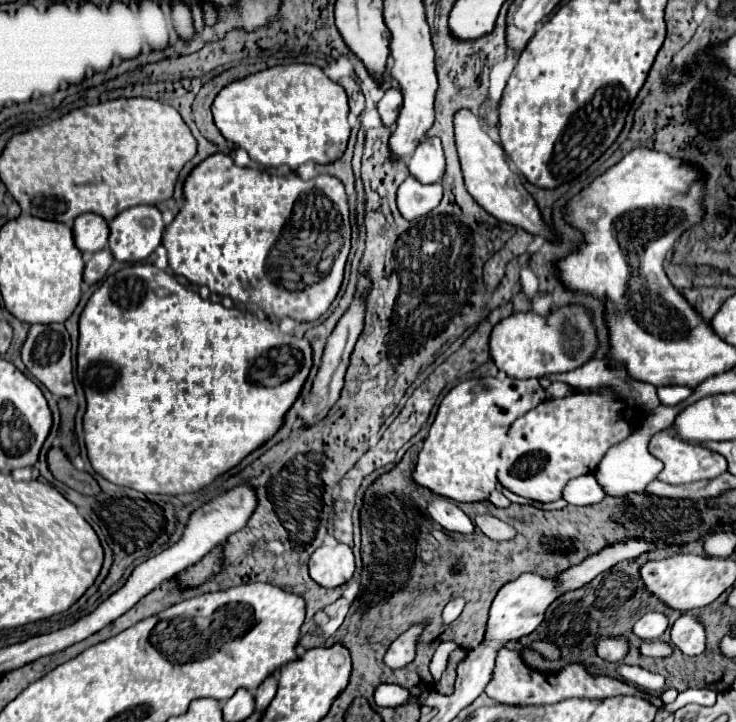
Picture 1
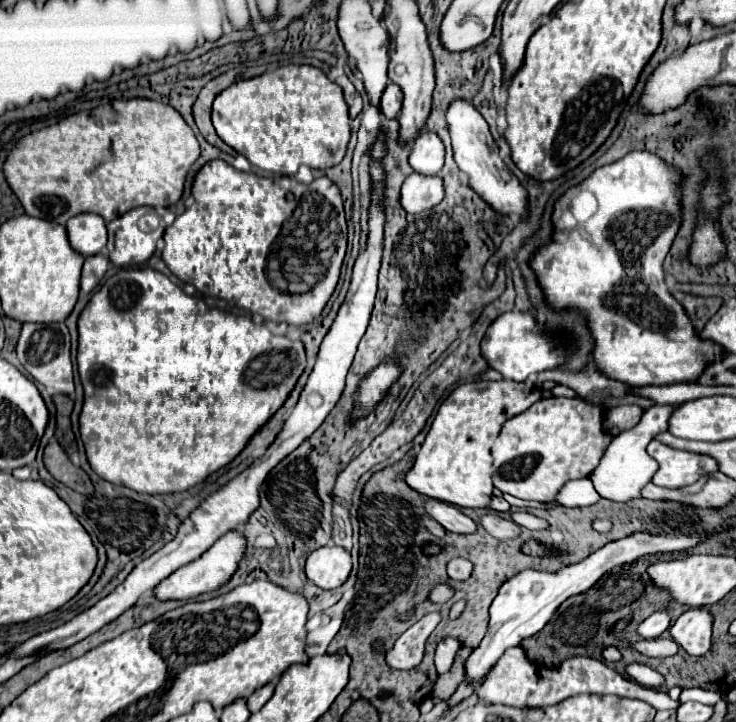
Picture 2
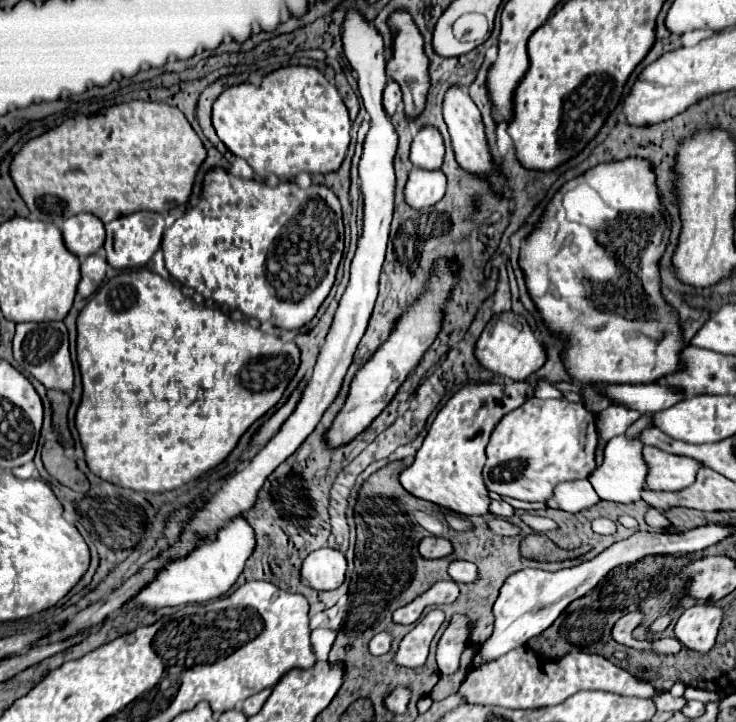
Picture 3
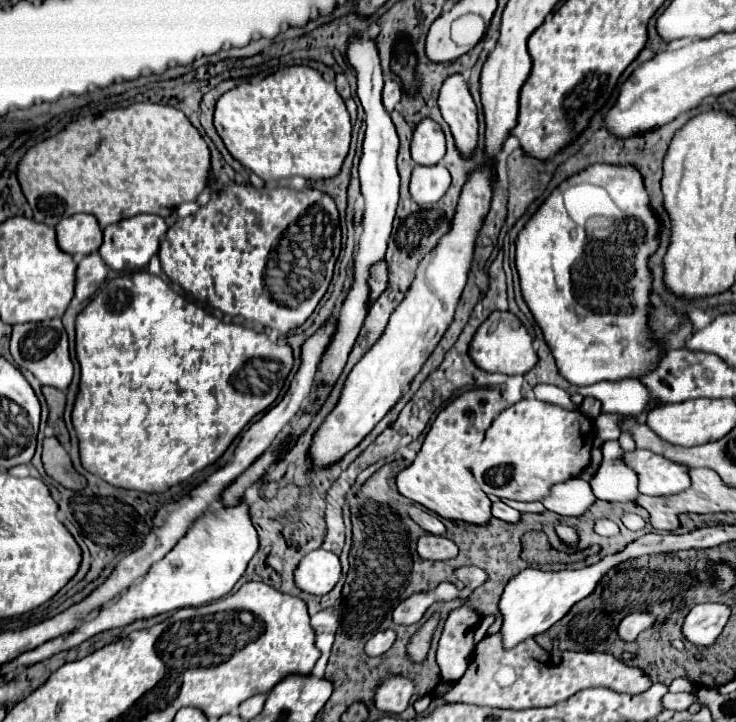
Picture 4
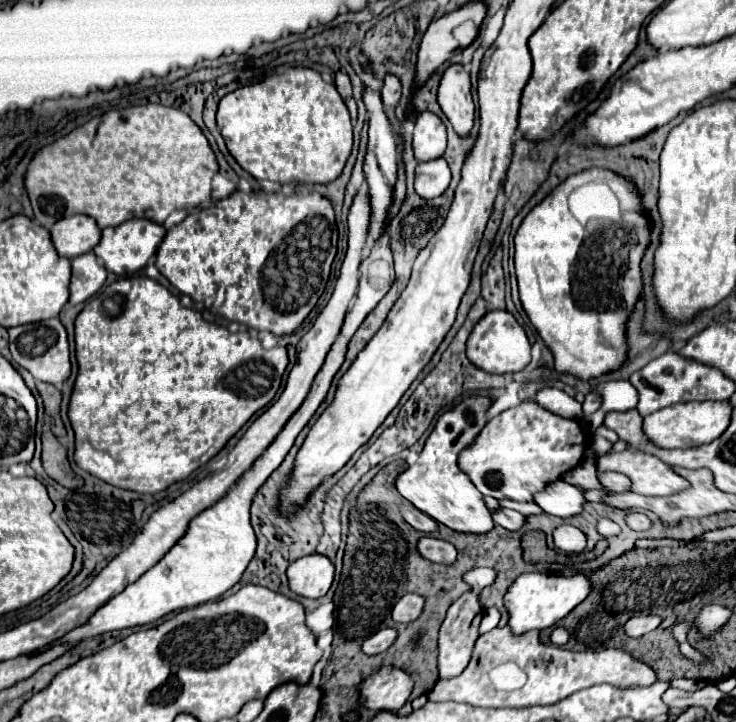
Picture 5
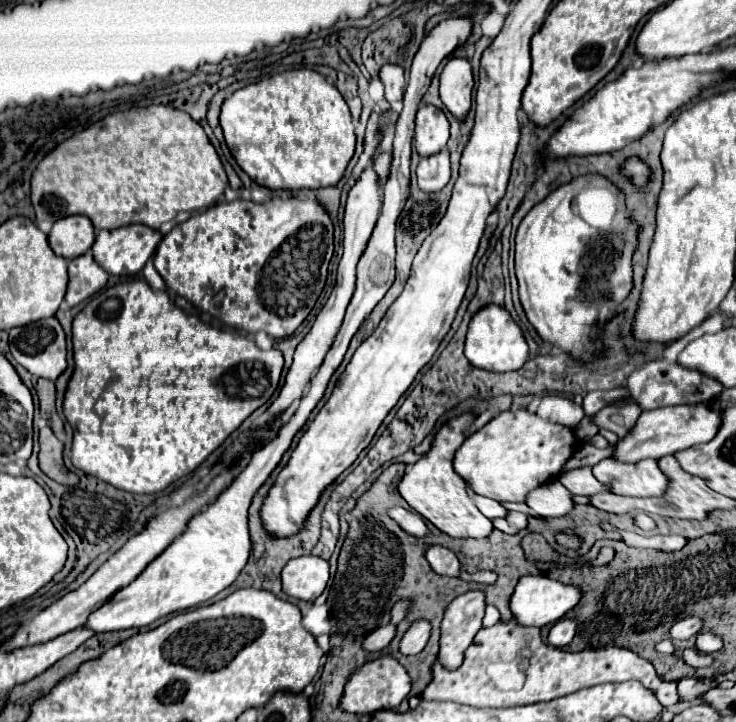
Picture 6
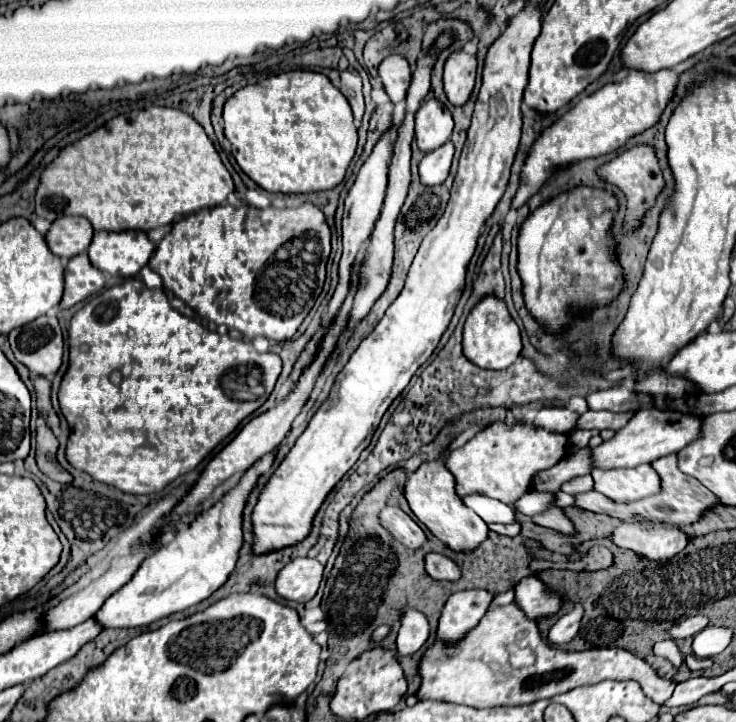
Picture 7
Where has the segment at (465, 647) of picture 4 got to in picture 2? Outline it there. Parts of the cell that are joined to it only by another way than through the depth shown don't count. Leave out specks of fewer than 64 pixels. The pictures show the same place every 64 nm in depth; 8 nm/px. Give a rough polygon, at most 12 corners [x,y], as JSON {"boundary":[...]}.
{"boundary":[[446,638],[438,644],[434,666],[438,674],[452,666],[460,642]]}

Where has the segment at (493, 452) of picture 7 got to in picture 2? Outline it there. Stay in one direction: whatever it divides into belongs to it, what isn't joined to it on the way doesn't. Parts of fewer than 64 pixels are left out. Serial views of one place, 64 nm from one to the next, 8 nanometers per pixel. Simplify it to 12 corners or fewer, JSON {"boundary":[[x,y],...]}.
{"boundary":[[538,400],[504,424],[494,486],[536,502],[586,478],[604,408]]}

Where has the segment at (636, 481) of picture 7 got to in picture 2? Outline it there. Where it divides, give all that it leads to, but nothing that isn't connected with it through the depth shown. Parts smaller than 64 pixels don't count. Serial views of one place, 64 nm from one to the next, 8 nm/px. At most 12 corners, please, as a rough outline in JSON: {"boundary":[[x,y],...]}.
{"boundary":[[660,440],[648,454],[660,464],[656,486],[682,488],[718,472],[712,456]]}

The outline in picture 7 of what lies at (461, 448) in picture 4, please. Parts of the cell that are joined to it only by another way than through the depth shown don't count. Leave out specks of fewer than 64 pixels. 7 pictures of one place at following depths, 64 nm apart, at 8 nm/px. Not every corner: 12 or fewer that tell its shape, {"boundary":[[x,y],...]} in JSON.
{"boundary":[[444,458],[408,472],[404,496],[452,550],[472,550],[488,524],[456,492]]}

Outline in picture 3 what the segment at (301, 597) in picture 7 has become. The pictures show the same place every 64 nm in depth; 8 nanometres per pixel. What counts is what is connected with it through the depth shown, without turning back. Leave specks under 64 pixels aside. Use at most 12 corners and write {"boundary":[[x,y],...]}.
{"boundary":[[334,548],[308,554],[302,578],[314,590],[336,590],[346,556]]}

